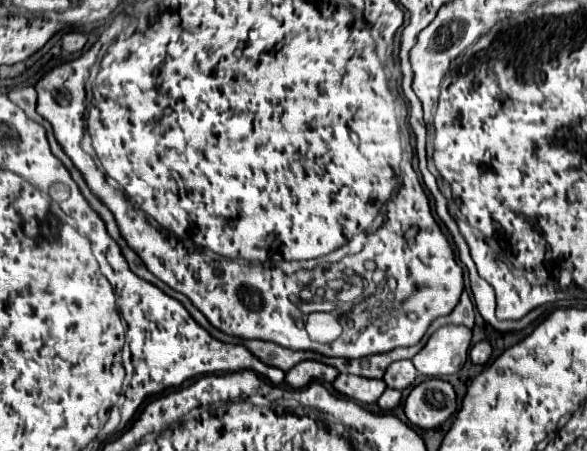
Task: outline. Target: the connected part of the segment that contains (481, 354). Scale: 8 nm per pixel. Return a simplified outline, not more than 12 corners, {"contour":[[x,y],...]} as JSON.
{"contour":[[480,341],[470,349],[470,359],[484,365],[492,355],[488,341]]}

